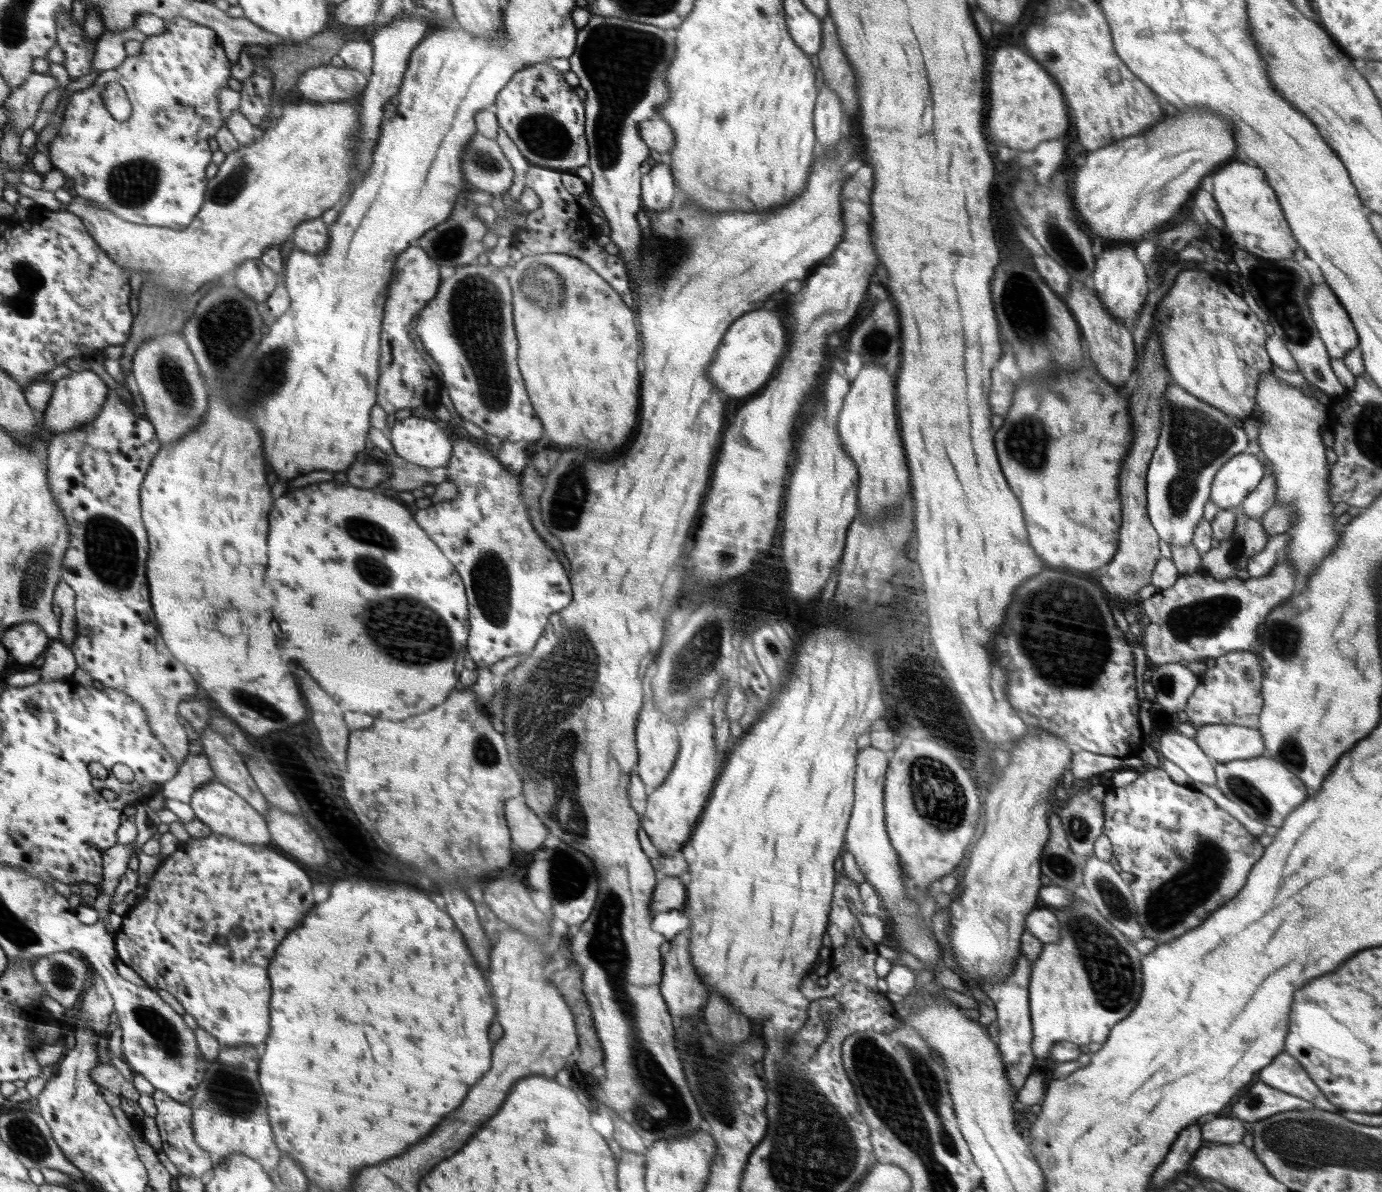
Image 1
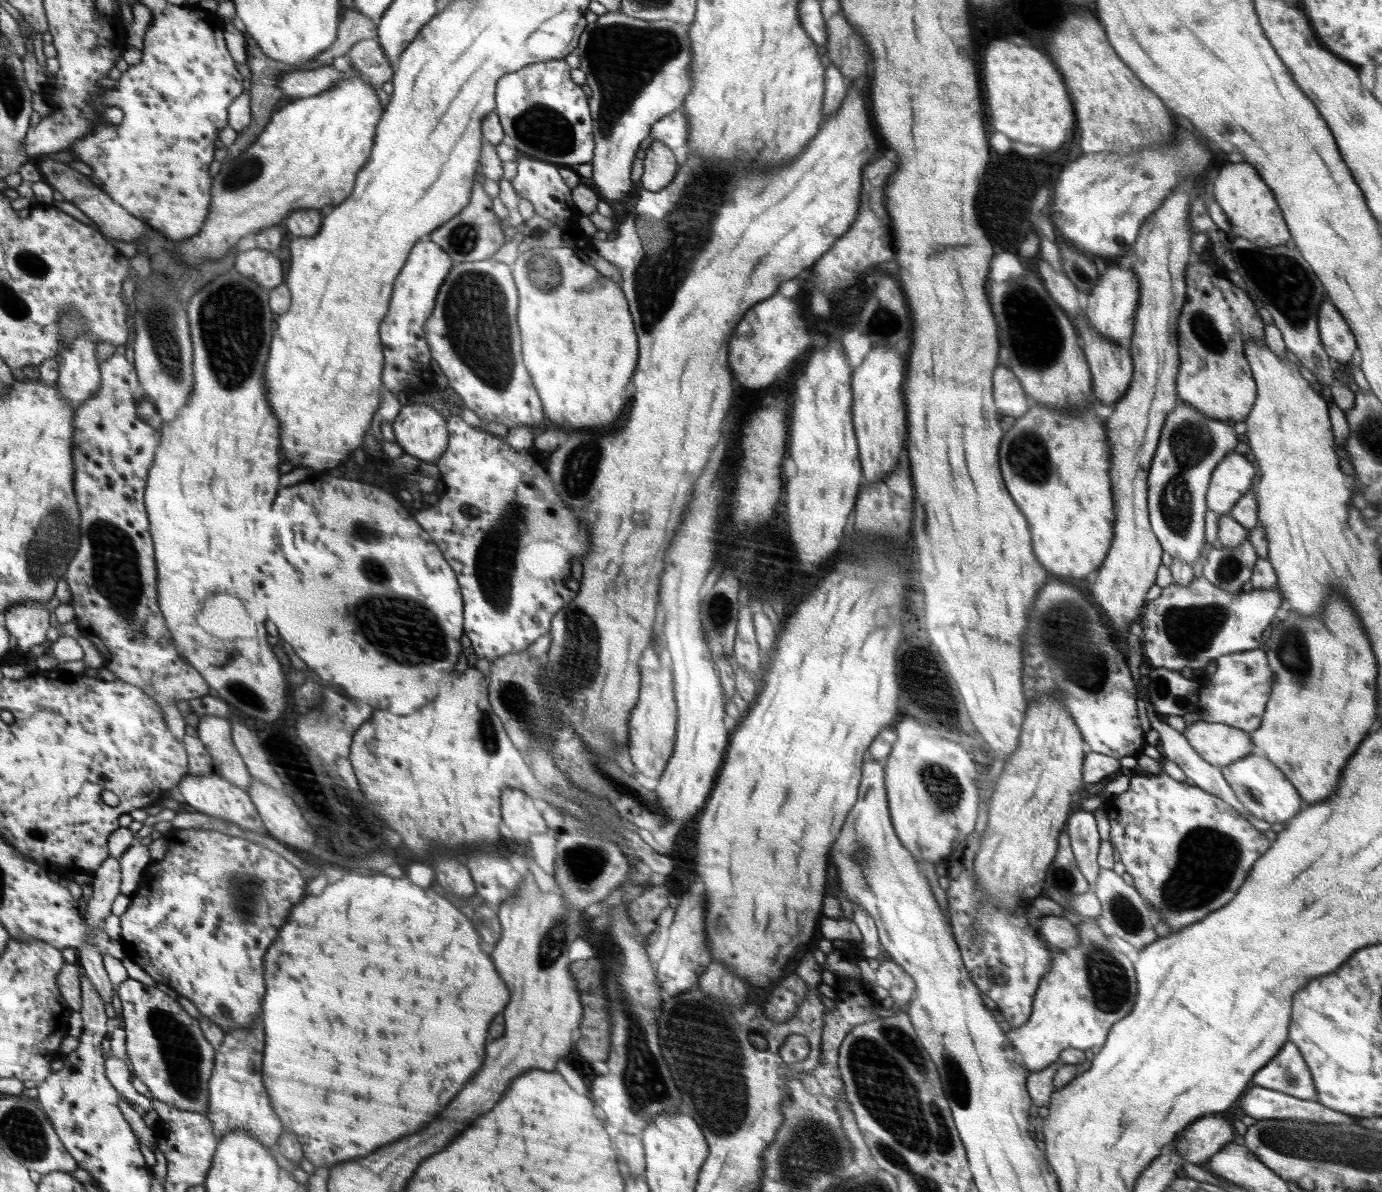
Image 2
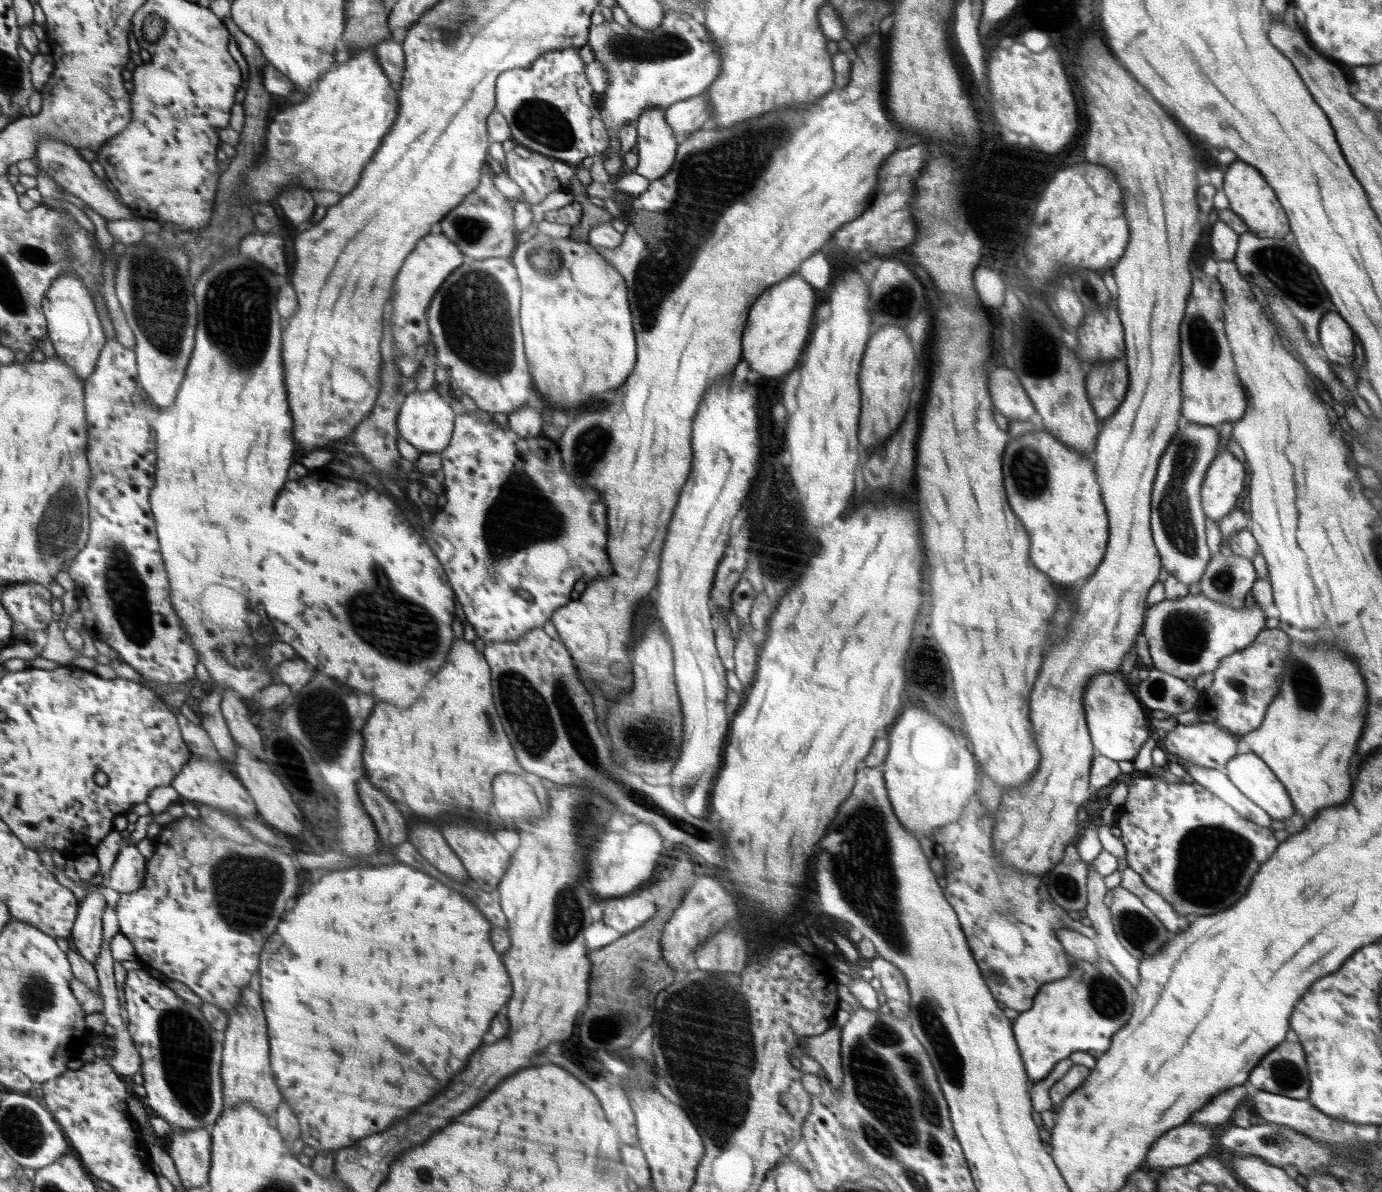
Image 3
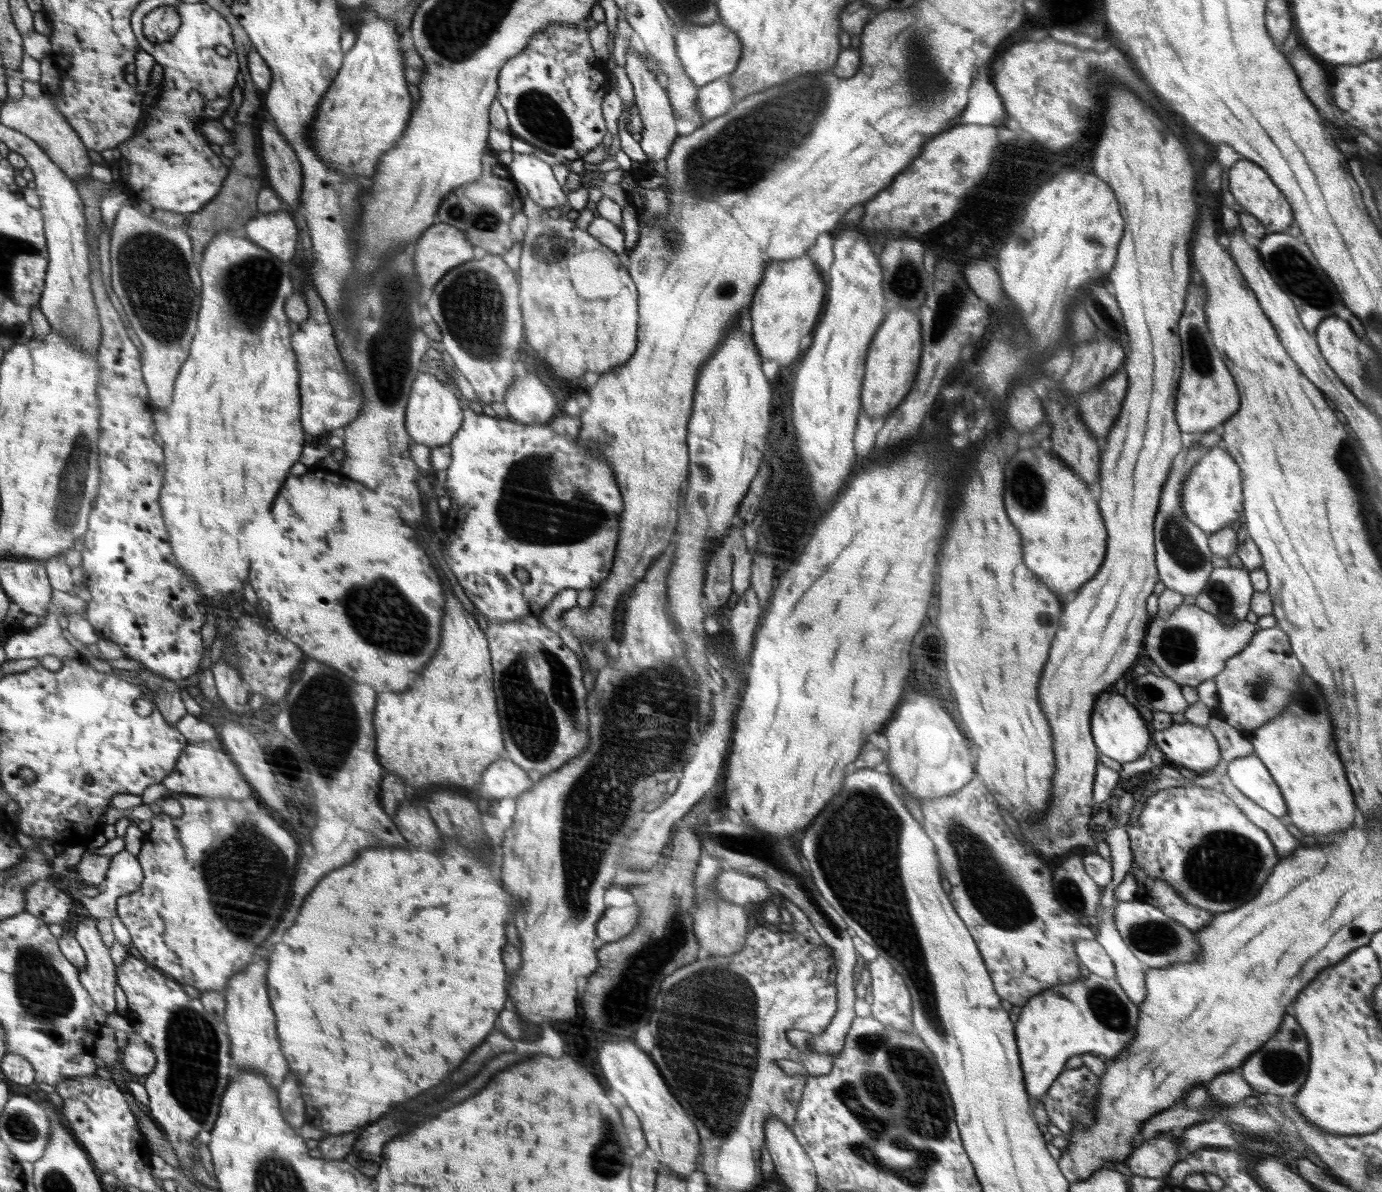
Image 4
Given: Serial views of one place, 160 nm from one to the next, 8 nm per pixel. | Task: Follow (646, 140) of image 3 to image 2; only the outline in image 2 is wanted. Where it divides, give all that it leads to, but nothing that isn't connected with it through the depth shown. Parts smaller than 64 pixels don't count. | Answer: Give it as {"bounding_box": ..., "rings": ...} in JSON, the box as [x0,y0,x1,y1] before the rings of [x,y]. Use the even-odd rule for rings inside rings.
{"bounding_box":[639,141,680,192],"rings":[[[653,141],[645,152],[644,172],[639,180],[639,188],[658,192],[673,181],[680,164],[672,149],[664,143]]]}

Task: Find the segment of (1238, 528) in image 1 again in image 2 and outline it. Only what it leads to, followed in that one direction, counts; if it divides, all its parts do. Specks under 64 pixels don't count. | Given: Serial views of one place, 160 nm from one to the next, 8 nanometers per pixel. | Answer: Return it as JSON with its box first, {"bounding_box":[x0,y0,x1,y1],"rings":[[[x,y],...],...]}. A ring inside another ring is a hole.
{"bounding_box":[1202,538,1257,593],"rings":[[[1249,538],[1235,547],[1212,548],[1207,552],[1202,572],[1203,577],[1227,593],[1238,593],[1242,590],[1242,585],[1251,580],[1252,569],[1256,564],[1257,557]]]}

